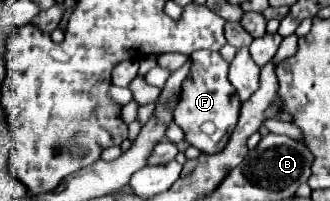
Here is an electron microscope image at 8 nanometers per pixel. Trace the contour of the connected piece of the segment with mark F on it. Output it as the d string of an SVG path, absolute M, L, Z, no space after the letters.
M199 50L191 54L191 70L181 86L181 98L175 106L175 124L183 130L185 142L199 148L205 154L221 152L237 124L241 100L227 78L229 64L219 52Z

